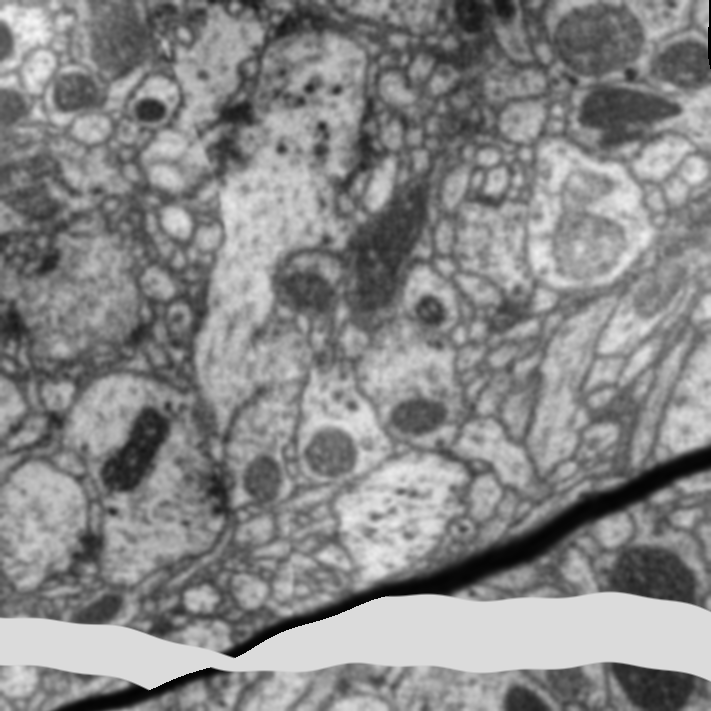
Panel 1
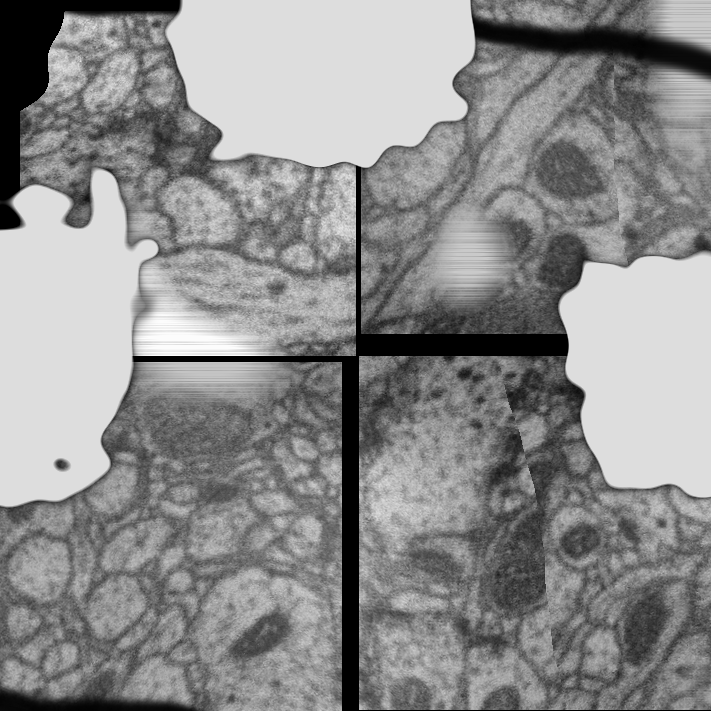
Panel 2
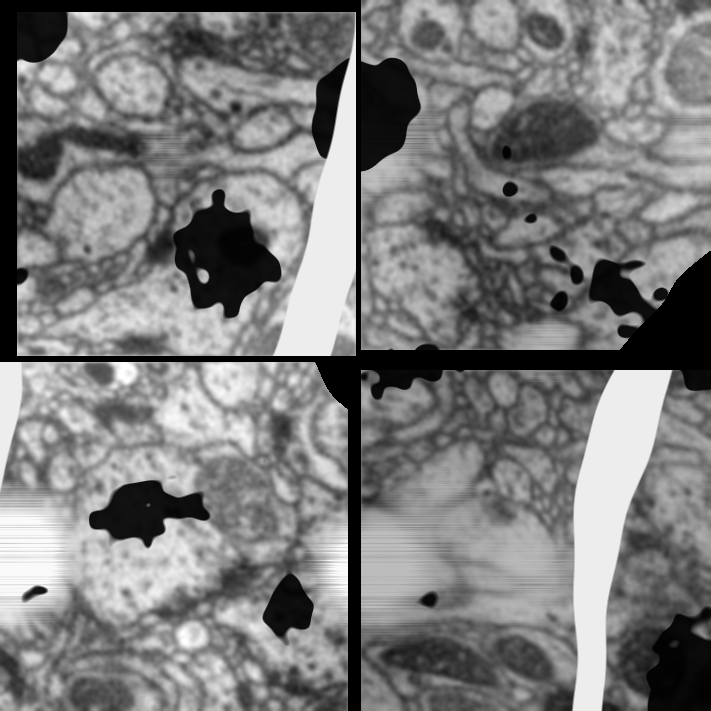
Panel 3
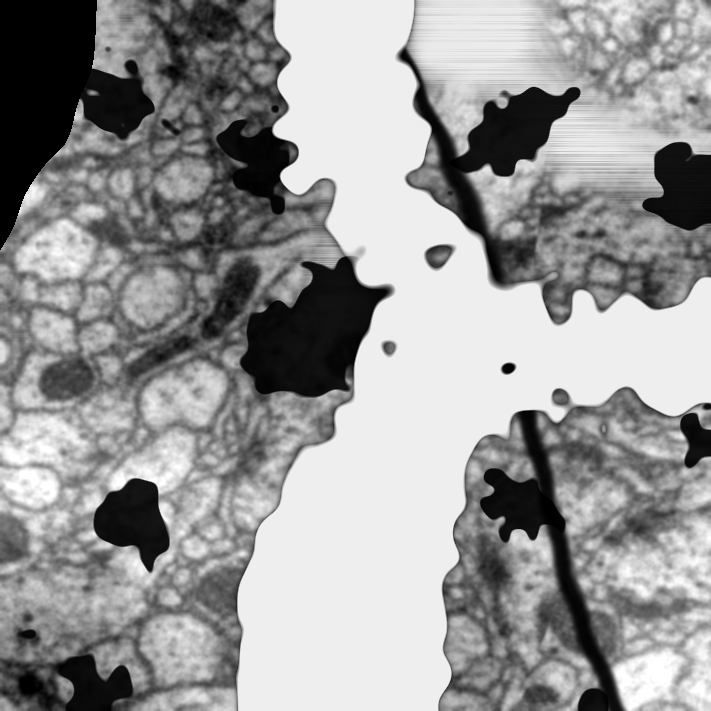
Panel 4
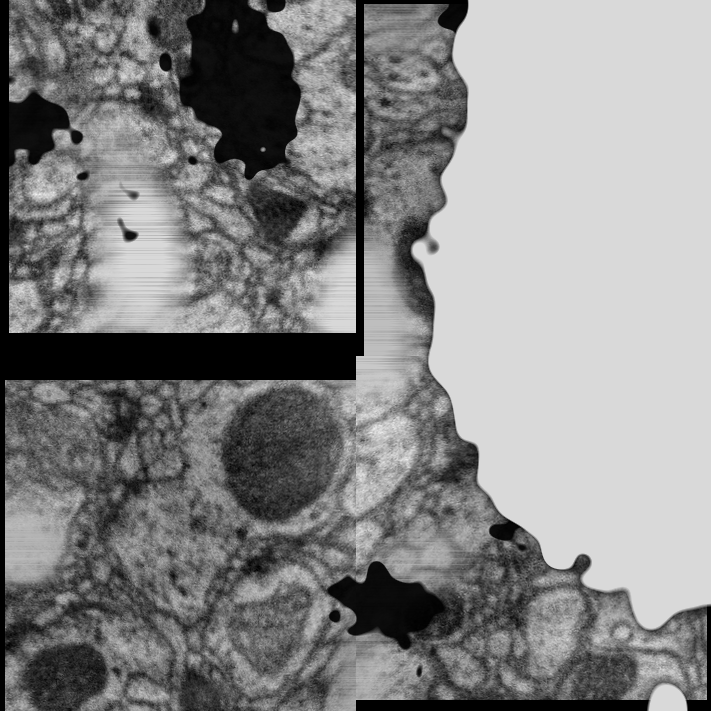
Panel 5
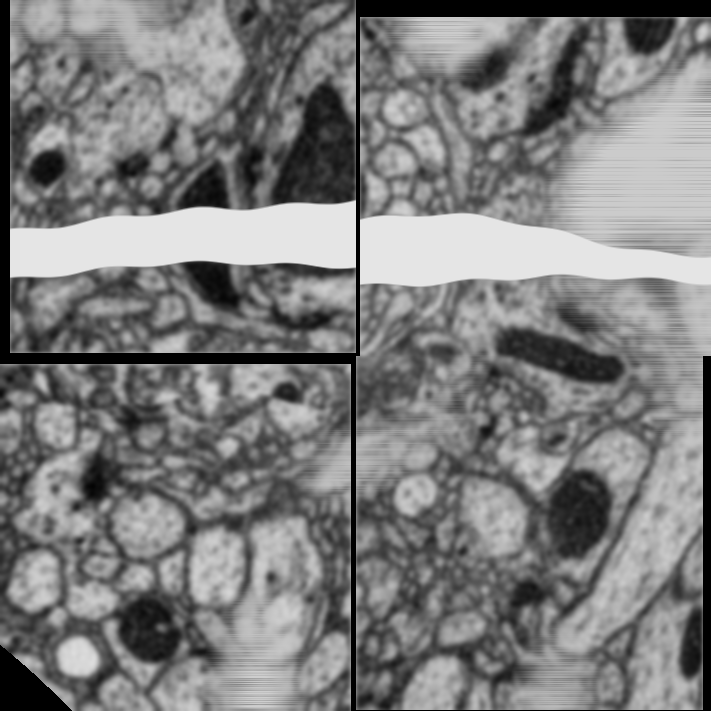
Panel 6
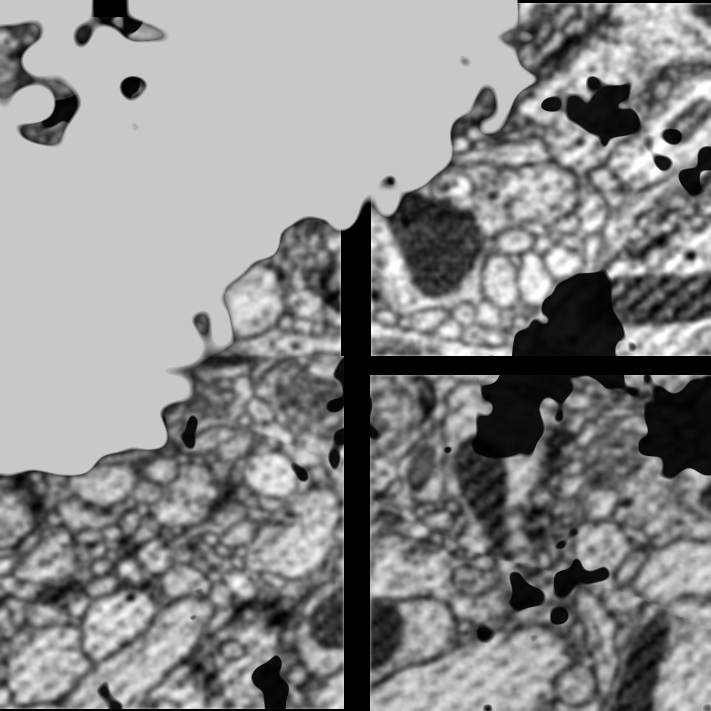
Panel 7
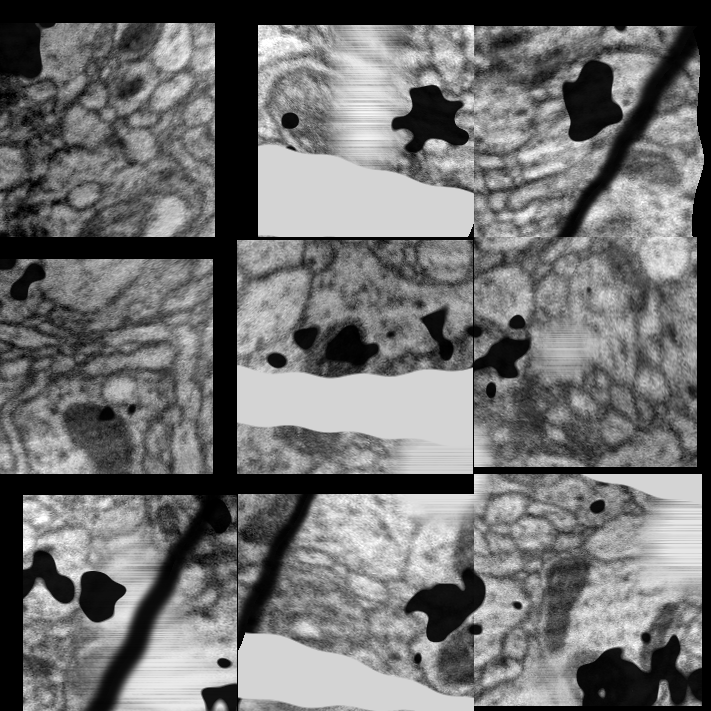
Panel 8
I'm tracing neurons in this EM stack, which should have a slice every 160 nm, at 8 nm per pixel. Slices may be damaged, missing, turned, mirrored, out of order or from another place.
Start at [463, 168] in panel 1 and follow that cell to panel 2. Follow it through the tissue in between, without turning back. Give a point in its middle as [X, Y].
[580, 457]

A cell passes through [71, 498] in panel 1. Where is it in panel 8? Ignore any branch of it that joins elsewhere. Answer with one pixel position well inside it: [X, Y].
[275, 307]

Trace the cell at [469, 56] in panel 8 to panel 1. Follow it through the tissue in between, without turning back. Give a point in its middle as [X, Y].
[483, 438]

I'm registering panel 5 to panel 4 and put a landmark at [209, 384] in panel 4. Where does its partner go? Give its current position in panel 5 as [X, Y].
[405, 391]

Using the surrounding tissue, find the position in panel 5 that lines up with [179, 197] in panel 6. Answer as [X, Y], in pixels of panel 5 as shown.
[273, 190]

